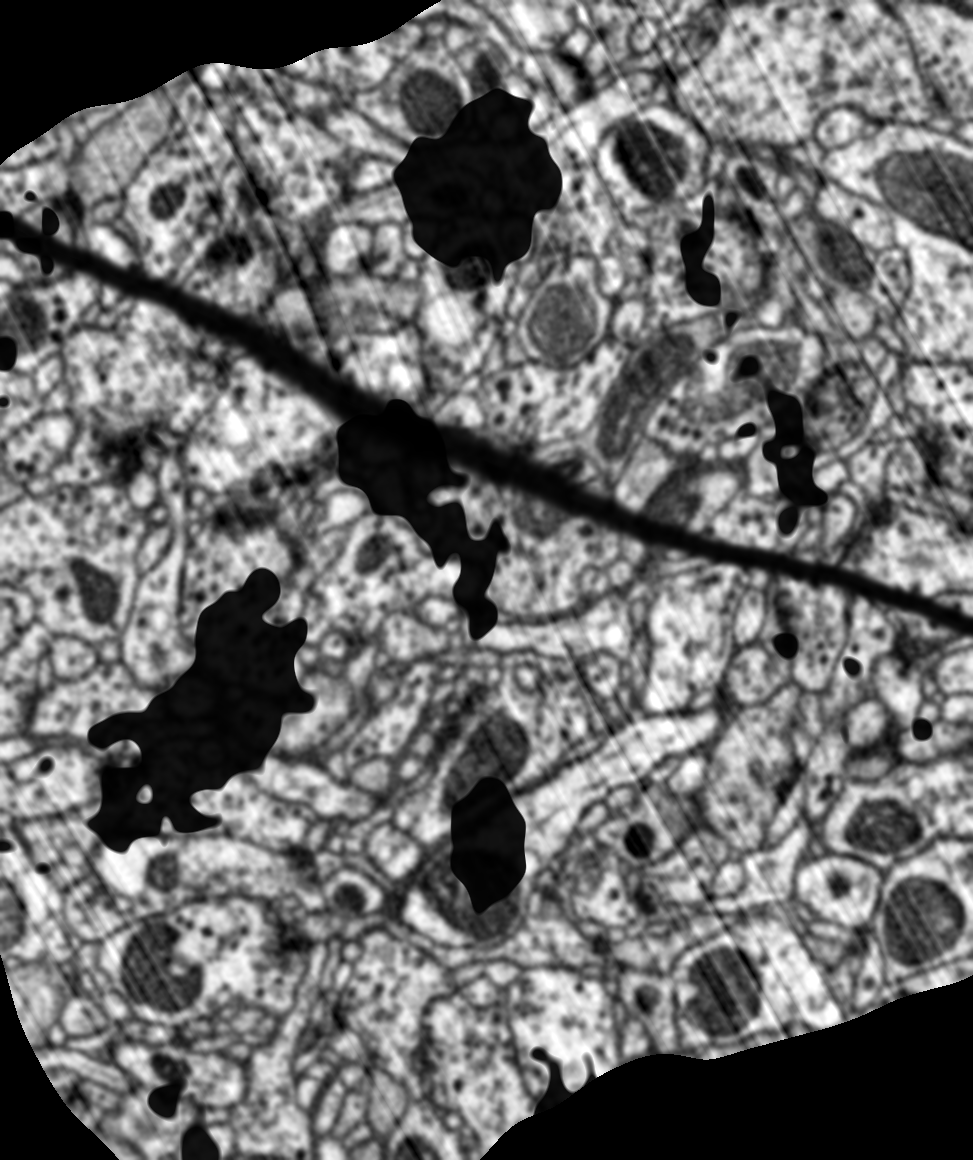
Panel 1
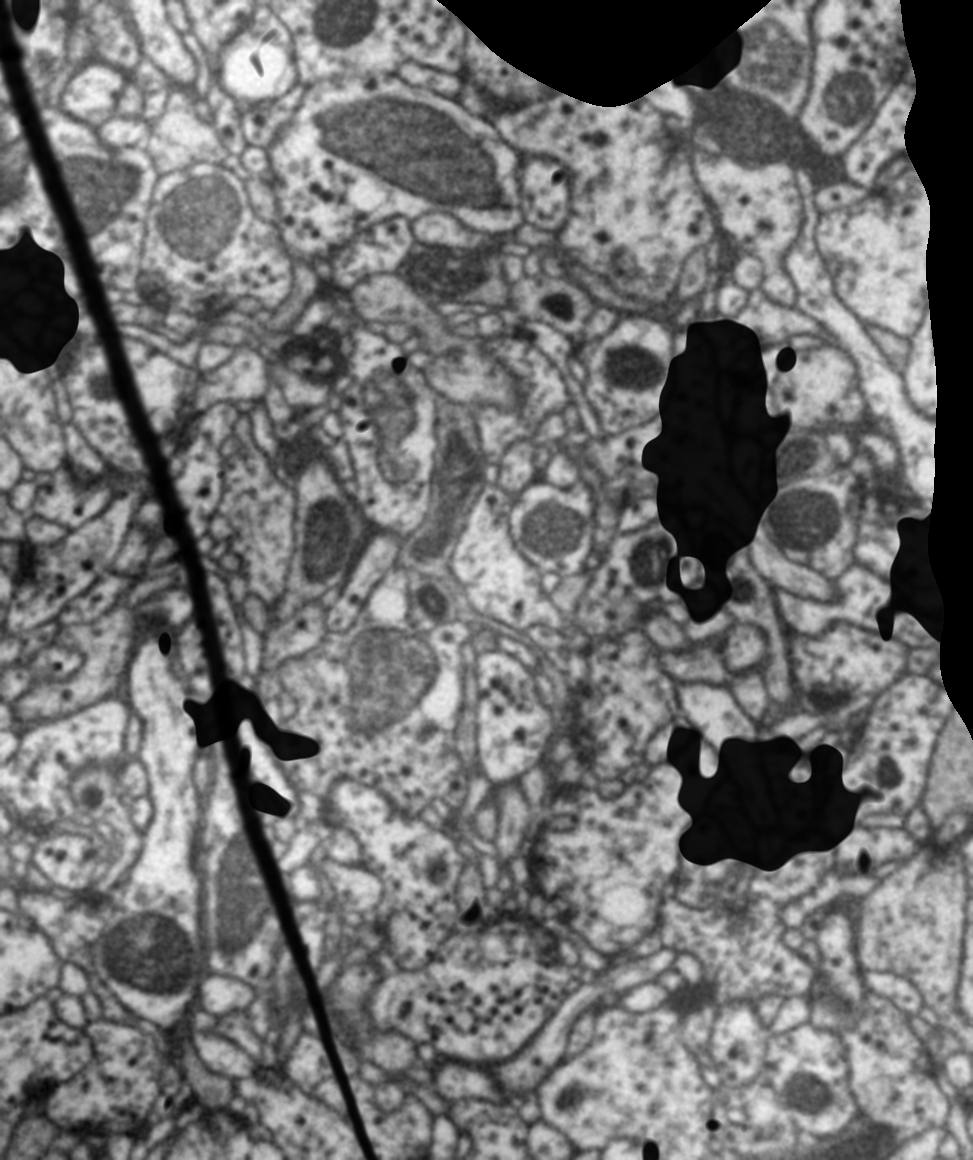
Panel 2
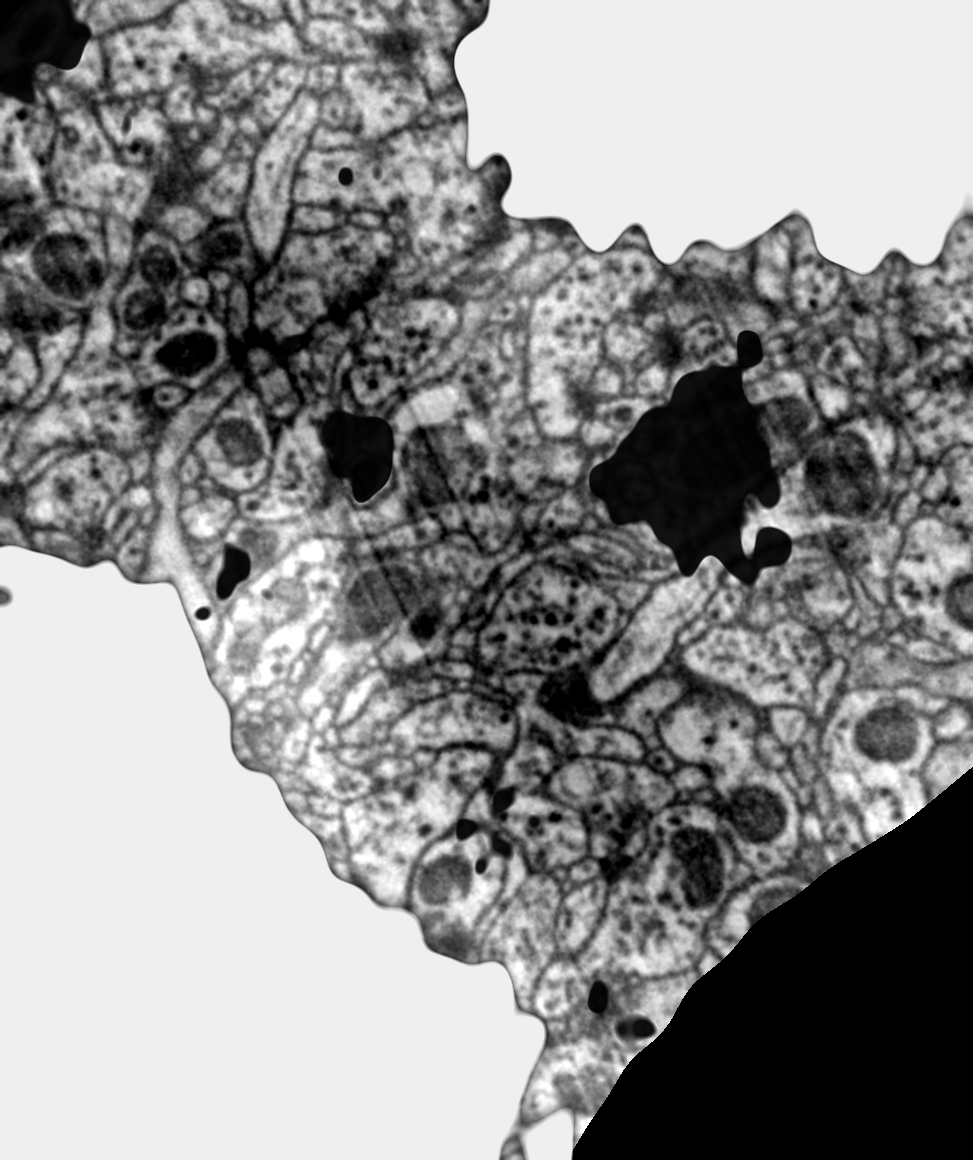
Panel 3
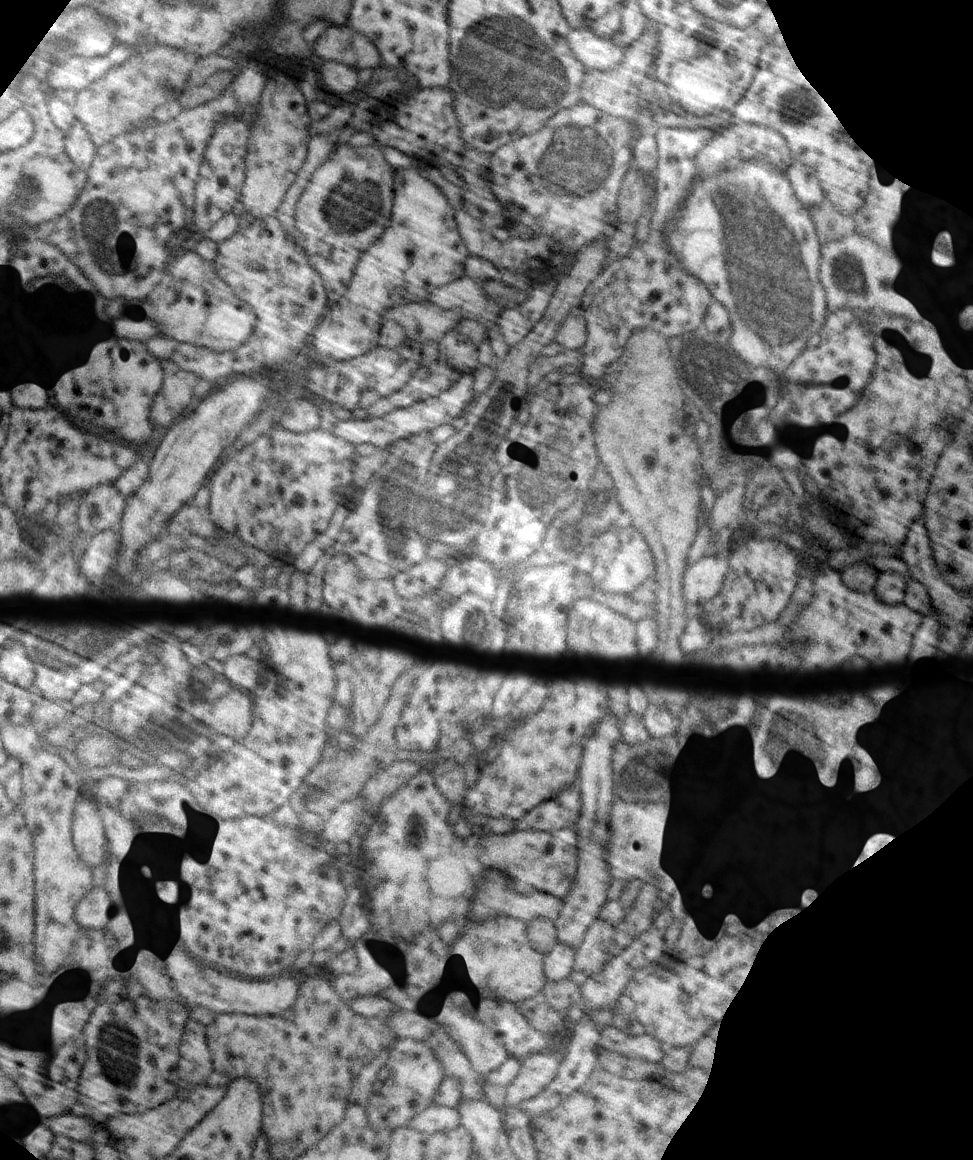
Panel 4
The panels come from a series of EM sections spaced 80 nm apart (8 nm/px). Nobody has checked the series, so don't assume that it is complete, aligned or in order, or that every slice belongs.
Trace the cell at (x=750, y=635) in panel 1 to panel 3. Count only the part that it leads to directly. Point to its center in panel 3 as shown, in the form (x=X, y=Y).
(x=555, y=833)

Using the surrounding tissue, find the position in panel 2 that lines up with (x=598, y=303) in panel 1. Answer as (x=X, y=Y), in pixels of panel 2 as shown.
(x=544, y=491)

